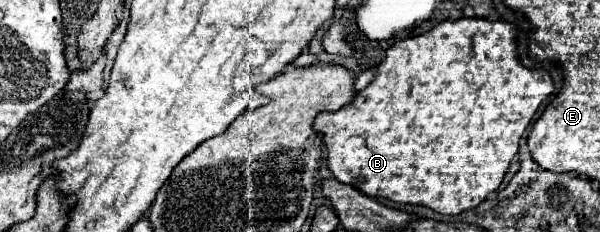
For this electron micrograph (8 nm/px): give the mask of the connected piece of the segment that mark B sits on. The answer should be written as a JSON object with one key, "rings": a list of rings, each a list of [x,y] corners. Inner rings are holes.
{"rings":[[[462,17],[458,21],[444,21],[430,29],[428,33],[422,33],[418,37],[408,37],[402,41],[396,41],[388,53],[386,59],[378,65],[374,81],[356,95],[352,103],[338,111],[322,111],[314,127],[324,135],[324,145],[328,149],[328,169],[334,173],[334,177],[342,183],[348,183],[356,189],[360,189],[368,197],[384,197],[396,203],[412,203],[412,205],[426,205],[438,213],[444,215],[456,215],[464,209],[472,209],[480,205],[492,191],[496,191],[510,167],[512,157],[518,153],[518,141],[528,127],[530,119],[538,111],[538,105],[552,93],[554,83],[548,71],[544,69],[528,69],[518,59],[518,47],[516,47],[516,25],[508,21],[488,21],[484,17]]]}

